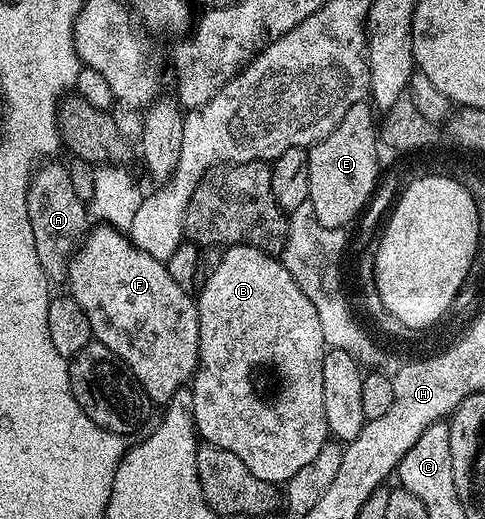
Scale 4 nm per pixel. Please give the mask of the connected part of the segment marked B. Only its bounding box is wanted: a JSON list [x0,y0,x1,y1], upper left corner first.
[188,247,330,485]

